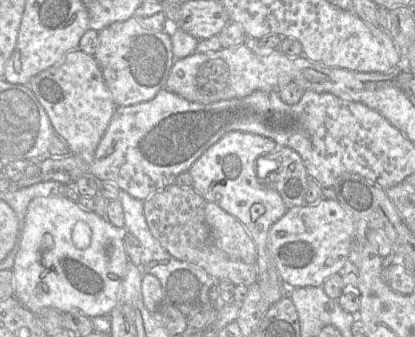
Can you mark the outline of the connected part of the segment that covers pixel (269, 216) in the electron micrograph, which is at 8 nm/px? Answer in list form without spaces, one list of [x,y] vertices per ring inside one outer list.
[[[231,131],[210,146],[188,170],[193,180],[192,187],[205,201],[217,204],[221,209],[237,218],[248,231],[256,248],[256,282],[270,306],[284,296],[289,296],[287,292],[290,293],[298,288],[284,284],[268,248],[270,228],[284,216],[288,209],[279,193],[265,178],[269,169],[265,169],[263,166],[263,170],[257,172],[256,166],[258,167],[261,160],[269,161],[269,157],[263,154],[273,152],[276,149],[276,142],[268,137]]]

